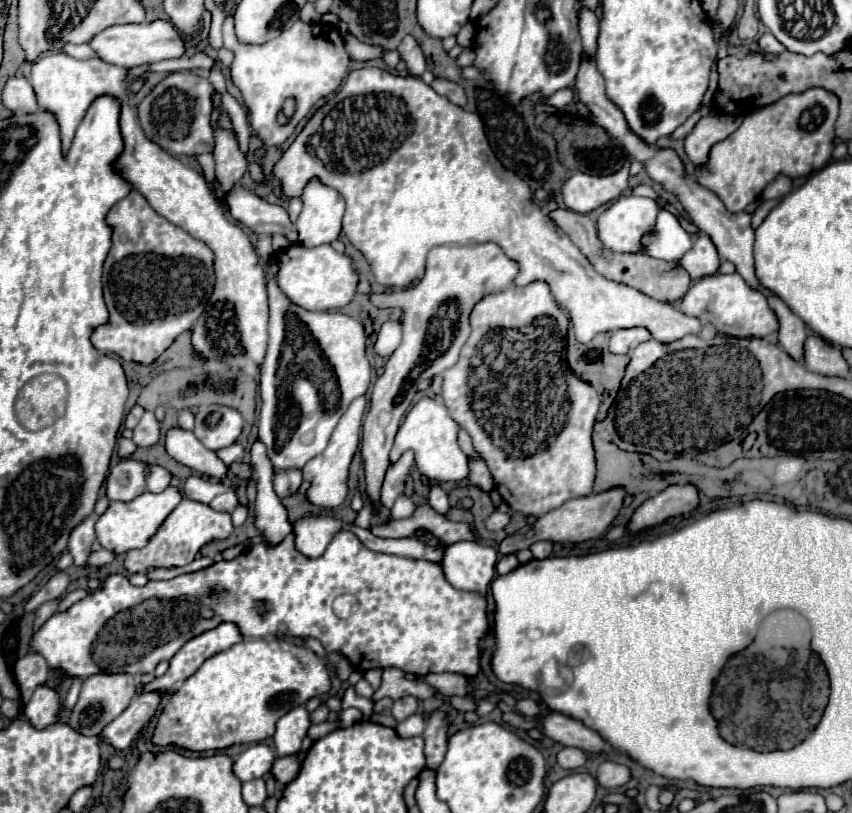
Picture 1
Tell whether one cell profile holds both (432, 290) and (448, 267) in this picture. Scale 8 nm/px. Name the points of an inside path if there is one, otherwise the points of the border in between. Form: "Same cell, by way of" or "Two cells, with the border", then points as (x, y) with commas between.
Same cell, by way of (446, 287)

